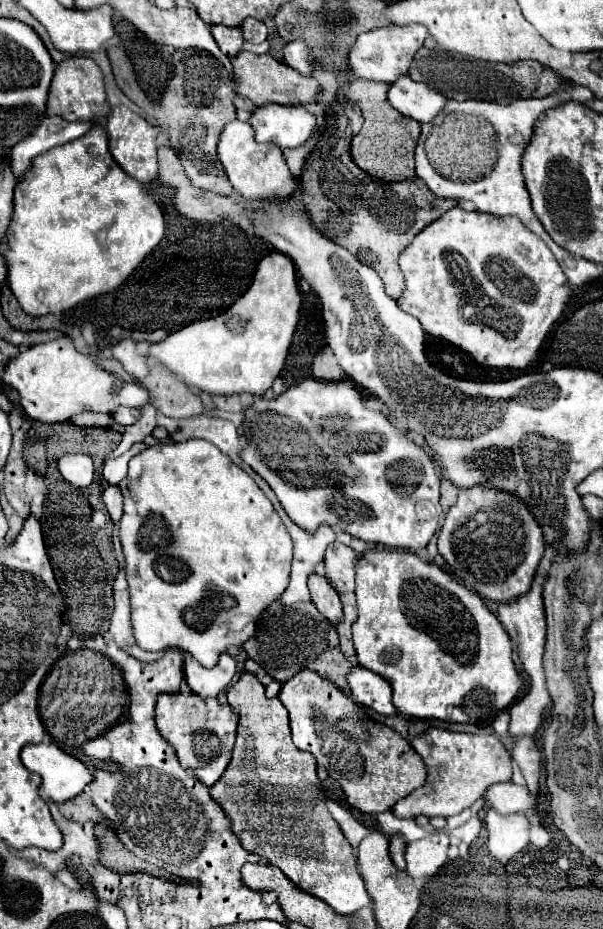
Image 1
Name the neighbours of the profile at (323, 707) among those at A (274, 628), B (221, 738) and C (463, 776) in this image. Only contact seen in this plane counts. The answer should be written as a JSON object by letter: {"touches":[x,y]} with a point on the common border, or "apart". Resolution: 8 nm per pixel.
{"A":{"touches":[318,674]},"B":"apart","C":{"touches":[425,775]}}

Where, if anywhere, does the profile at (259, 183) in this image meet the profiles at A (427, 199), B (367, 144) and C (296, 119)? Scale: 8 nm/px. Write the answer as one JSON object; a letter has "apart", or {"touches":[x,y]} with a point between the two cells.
{"A":{"touches":[294,189]},"B":"apart","C":{"touches":[263,142]}}

